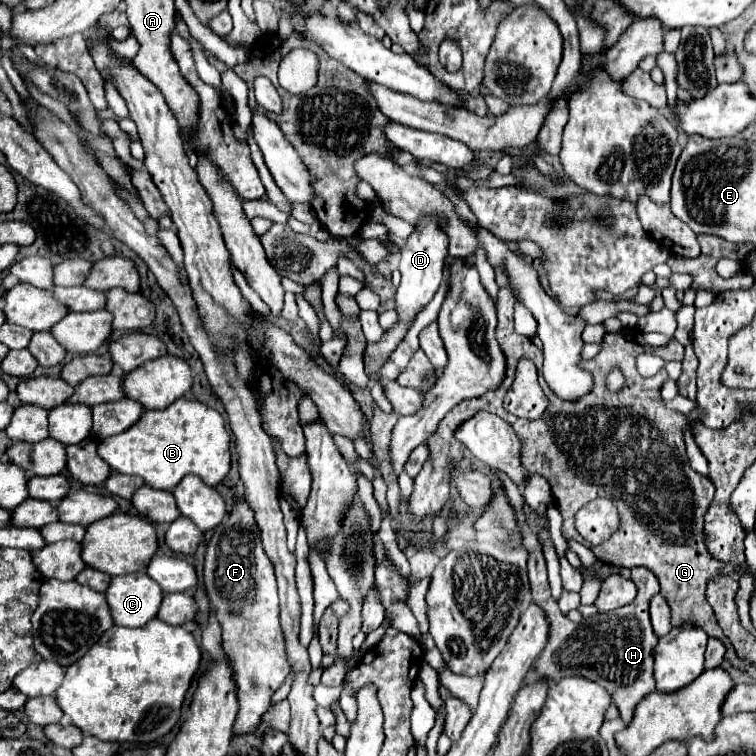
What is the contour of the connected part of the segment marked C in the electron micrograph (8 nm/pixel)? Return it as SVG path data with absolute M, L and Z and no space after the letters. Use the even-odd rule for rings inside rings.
M146 573L116 575L104 591L110 615L120 627L142 627L156 617L162 589Z

